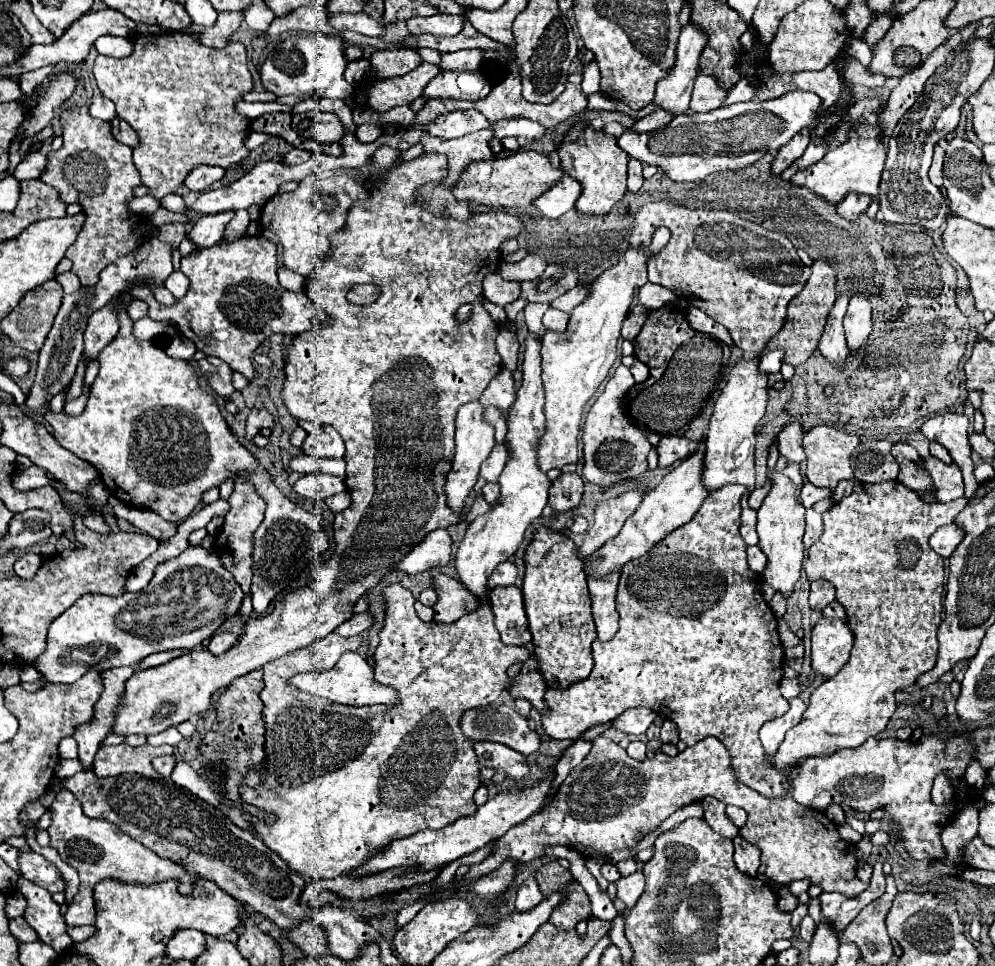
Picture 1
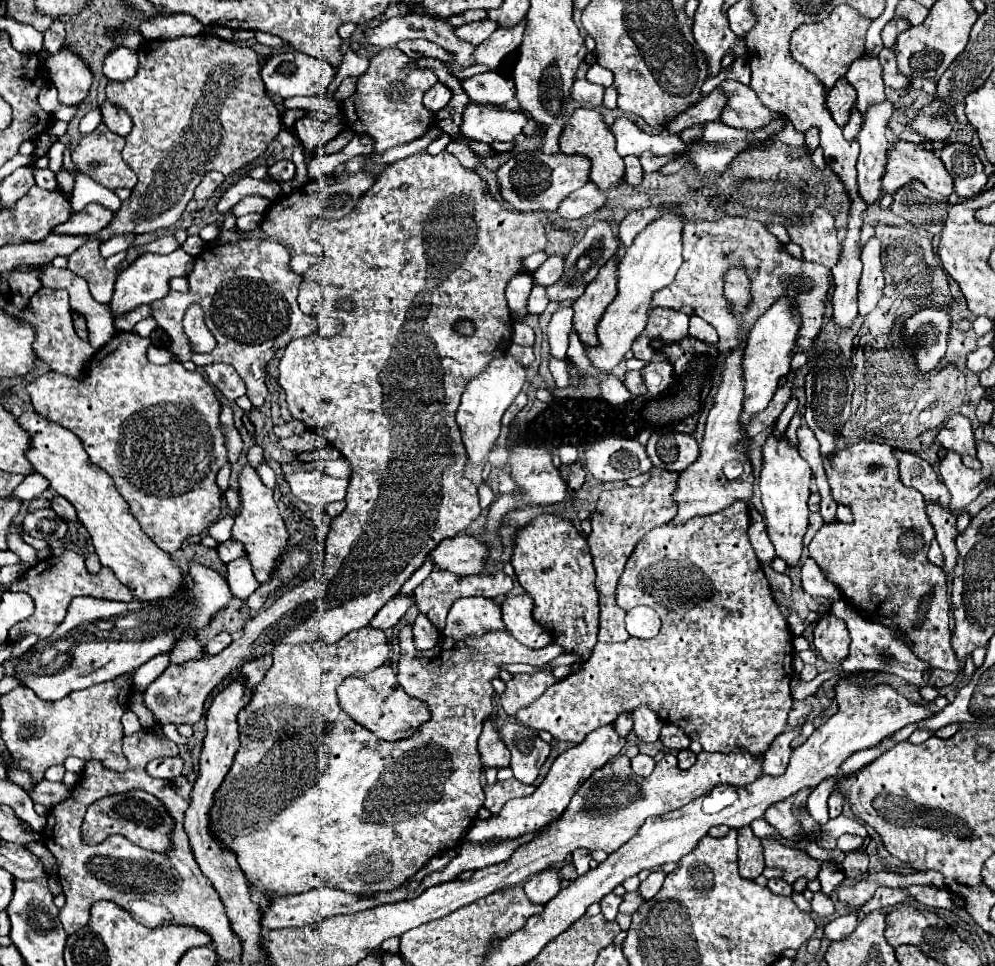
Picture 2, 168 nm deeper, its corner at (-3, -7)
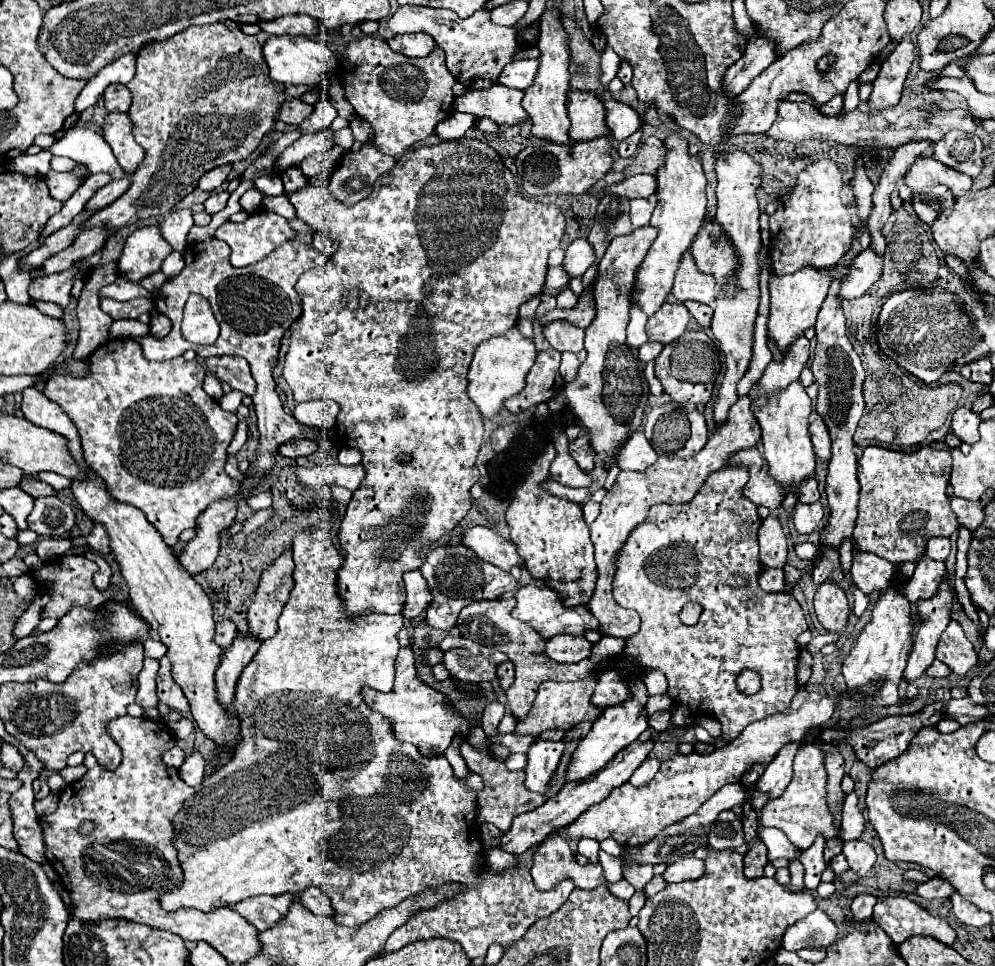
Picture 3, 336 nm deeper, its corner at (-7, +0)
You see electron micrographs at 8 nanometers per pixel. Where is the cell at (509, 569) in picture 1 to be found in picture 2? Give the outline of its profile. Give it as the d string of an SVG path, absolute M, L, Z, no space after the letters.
M433 569L431 575L413 591L415 597L415 605L419 609L419 613L423 613L439 631L443 631L445 627L445 619L447 613L451 609L451 605L461 599L461 597L487 597L487 599L495 599L501 595L507 595L513 589L513 579L507 577L503 571L495 571L495 573L487 573L487 575L455 575L449 571L441 571L441 569Z

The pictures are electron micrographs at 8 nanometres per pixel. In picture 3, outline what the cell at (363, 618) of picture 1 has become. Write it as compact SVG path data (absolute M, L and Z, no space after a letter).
M419 570L407 572L403 576L403 580L405 580L407 598L405 598L405 606L403 606L401 614L403 614L403 618L415 618L427 608L427 604L431 602L431 594L429 594L425 578L421 576Z

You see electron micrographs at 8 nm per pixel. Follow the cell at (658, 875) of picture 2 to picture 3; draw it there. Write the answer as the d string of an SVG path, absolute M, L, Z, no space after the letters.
M693 856L689 858L681 858L679 862L673 862L671 866L667 866L667 870L663 872L663 878L667 884L671 882L681 882L681 880L689 880L689 878L697 878L705 872L703 860L697 860Z

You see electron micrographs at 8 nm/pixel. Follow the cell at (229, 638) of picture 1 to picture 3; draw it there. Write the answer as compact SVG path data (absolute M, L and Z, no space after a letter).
M223 620L223 622L219 622L215 626L215 638L213 640L215 640L217 646L227 648L233 642L235 636L237 636L237 628L235 628L235 624L231 620Z

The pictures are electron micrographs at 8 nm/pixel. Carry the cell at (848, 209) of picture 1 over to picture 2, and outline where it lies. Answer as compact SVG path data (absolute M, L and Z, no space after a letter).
M883 101L883 103L875 103L871 105L865 115L863 115L863 127L857 135L857 141L861 145L861 153L859 153L859 159L857 159L857 171L859 171L859 177L857 177L857 183L859 183L859 195L865 203L875 203L881 199L881 179L883 179L883 173L885 173L885 165L887 165L887 153L889 149L893 147L891 139L887 137L889 129L887 129L887 123L889 123L889 117L893 115L893 103L891 101Z

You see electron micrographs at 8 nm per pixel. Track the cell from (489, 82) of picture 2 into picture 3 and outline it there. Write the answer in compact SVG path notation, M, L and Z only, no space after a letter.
M515 60L513 64L507 64L507 68L503 68L497 82L507 88L525 90L533 82L537 66L539 66L537 60Z

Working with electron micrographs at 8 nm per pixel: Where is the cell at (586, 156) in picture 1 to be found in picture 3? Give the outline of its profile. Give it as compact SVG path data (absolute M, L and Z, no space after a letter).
M569 90L567 94L567 110L569 110L569 138L573 142L587 142L599 136L611 138L605 124L605 108L601 98L581 90Z

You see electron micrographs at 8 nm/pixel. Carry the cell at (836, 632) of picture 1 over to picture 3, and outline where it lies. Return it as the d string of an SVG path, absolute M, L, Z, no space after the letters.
M825 582L819 586L815 594L815 614L821 626L827 632L843 634L847 630L847 614L849 614L849 602L845 592L831 582Z

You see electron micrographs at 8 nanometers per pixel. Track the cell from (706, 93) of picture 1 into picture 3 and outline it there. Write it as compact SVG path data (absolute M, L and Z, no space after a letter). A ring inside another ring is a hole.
M779 102L777 108L777 118L775 124L771 126L771 130L767 132L767 136L775 138L775 140L785 140L785 142L803 142L803 140L835 140L841 144L857 144L857 146L867 146L867 148L875 148L879 144L879 148L899 148L903 144L909 144L911 140L931 140L931 144L939 142L947 132L951 130L963 130L963 132L975 132L977 128L977 120L965 112L965 110L943 110L939 106L923 106L917 110L909 110L905 114L901 114L895 122L889 122L883 114L871 116L865 114L861 110L853 110L851 114L847 114L845 118L827 118L823 116L813 104L807 102ZM927 112L933 112L931 116L927 116Z

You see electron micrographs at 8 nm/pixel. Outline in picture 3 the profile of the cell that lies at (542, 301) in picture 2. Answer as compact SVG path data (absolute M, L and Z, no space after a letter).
M549 266L543 288L555 290L555 288L563 288L563 286L567 286L567 284L569 284L569 276L563 272L563 268L559 268L559 266L557 266L557 268L551 268L551 266Z

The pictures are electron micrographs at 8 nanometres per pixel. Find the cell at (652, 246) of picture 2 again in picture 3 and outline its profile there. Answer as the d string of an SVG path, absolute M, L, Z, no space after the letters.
M669 136L665 140L669 152L665 162L657 170L657 206L651 214L649 226L657 228L657 238L651 244L645 260L637 268L635 284L631 290L631 306L637 306L647 316L653 316L661 304L665 302L675 272L679 268L679 260L683 252L691 246L691 240L697 236L701 222L705 220L705 176L701 168L701 160L697 156L687 154L687 142L681 136Z

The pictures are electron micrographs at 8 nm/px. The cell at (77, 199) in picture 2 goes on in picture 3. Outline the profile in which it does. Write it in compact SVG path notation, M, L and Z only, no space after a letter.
M53 158L51 160L51 170L55 170L55 172L71 172L71 170L75 170L77 168L77 162L73 162L71 158Z

